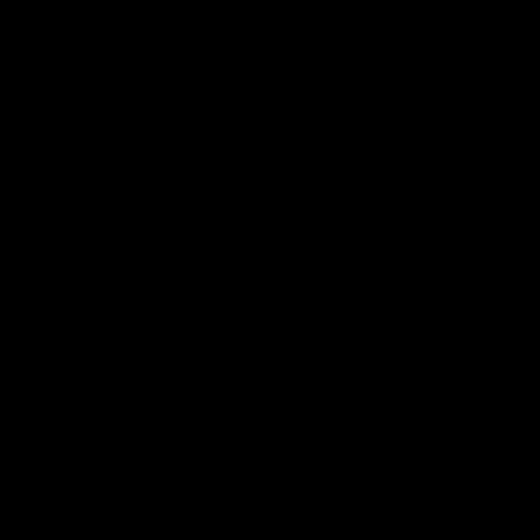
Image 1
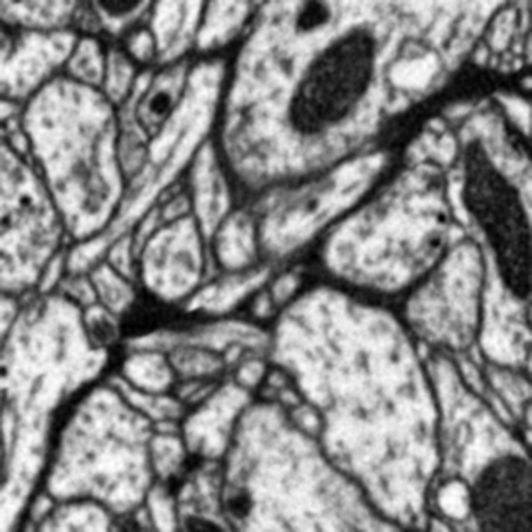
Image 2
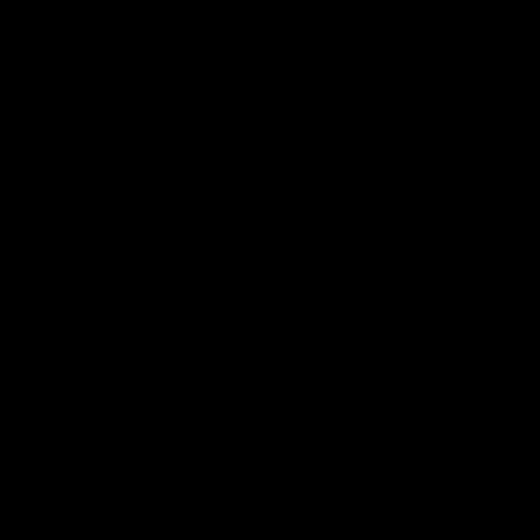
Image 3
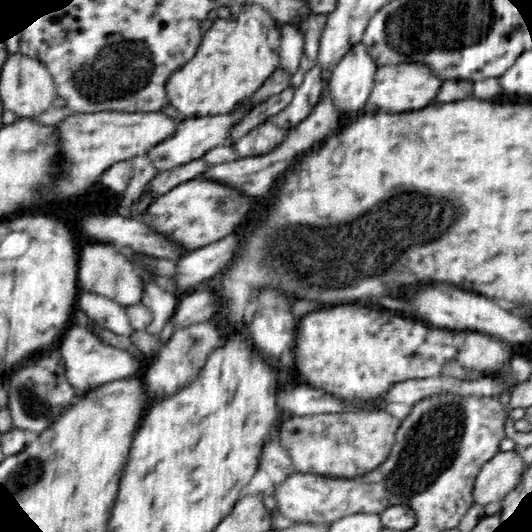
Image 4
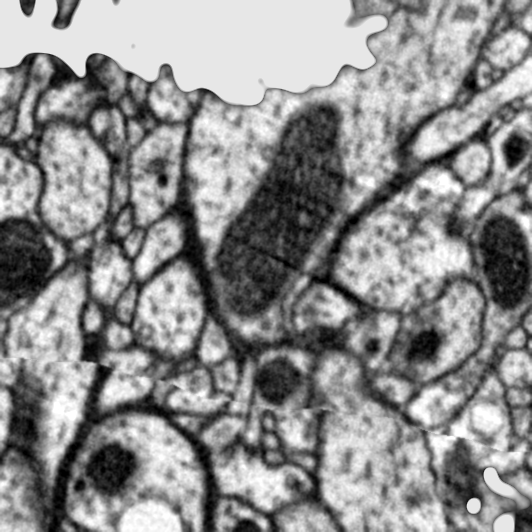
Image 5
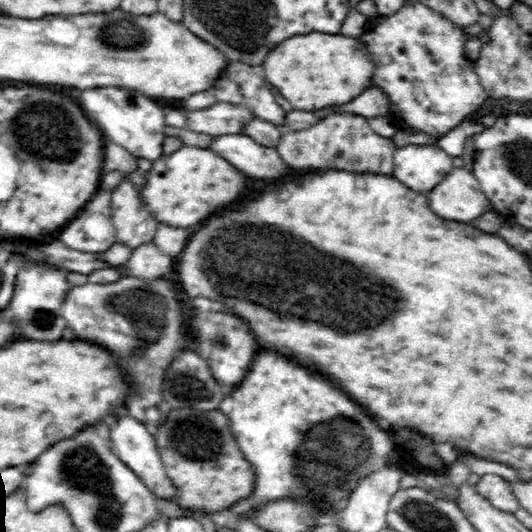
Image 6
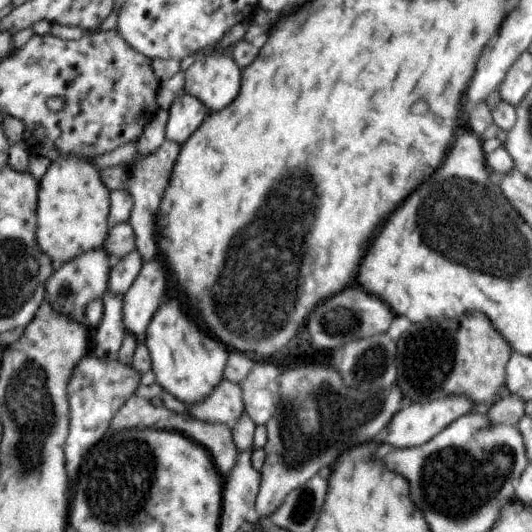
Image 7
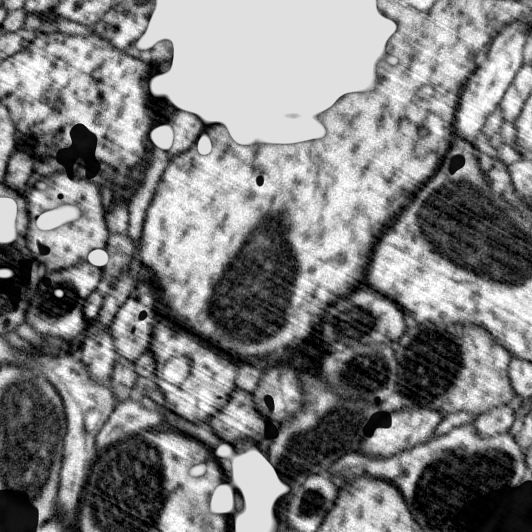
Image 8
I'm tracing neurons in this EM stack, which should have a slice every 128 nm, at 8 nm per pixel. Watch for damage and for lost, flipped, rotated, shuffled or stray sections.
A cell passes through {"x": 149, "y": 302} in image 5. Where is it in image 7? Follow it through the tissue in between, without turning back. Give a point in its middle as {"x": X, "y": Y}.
{"x": 190, "y": 365}

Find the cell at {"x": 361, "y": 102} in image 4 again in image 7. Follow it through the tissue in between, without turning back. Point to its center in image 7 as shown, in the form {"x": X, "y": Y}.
{"x": 188, "y": 113}

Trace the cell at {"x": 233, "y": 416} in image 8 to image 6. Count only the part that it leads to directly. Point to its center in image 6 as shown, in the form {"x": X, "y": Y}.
{"x": 134, "y": 227}

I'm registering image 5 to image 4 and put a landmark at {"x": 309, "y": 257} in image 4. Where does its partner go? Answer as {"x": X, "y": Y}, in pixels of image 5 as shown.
{"x": 278, "y": 226}

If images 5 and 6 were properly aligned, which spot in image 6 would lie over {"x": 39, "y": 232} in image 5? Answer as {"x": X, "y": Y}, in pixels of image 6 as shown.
{"x": 277, "y": 46}

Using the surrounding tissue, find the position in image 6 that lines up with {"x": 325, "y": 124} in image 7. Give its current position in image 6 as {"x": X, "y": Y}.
{"x": 413, "y": 311}

